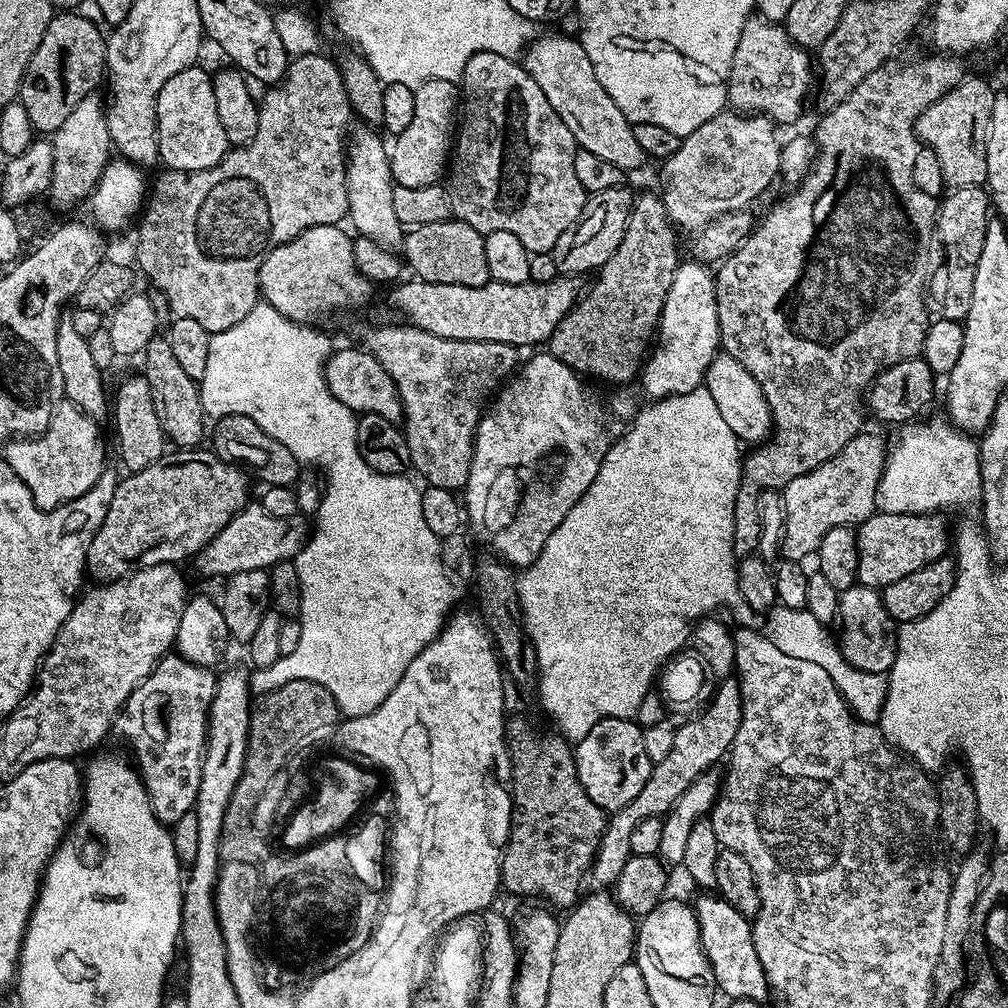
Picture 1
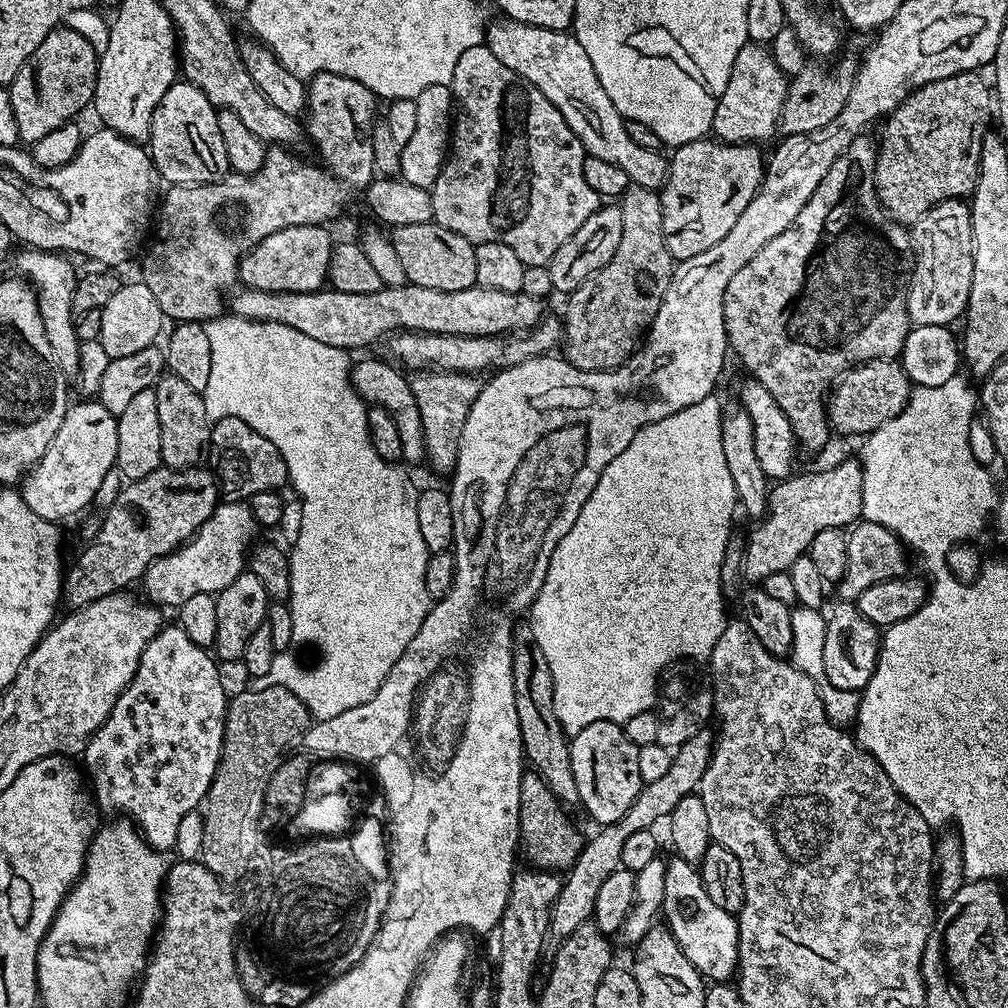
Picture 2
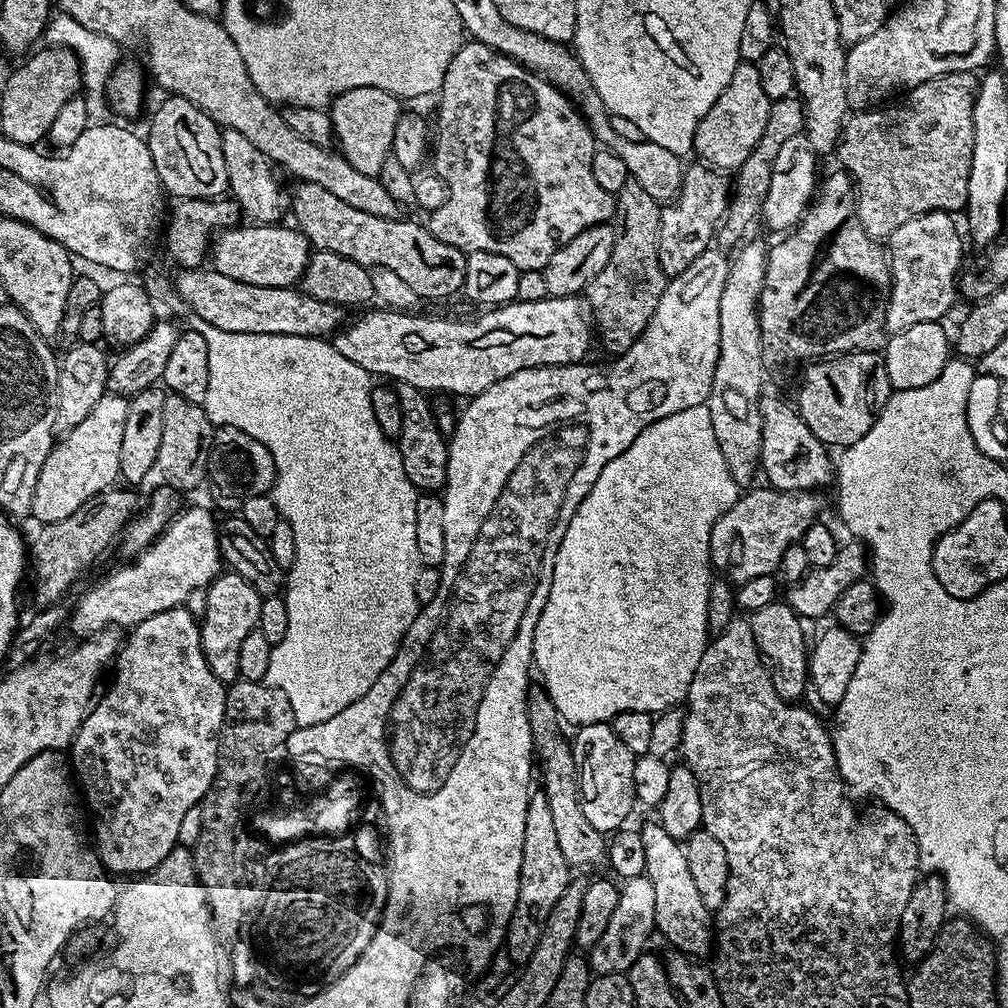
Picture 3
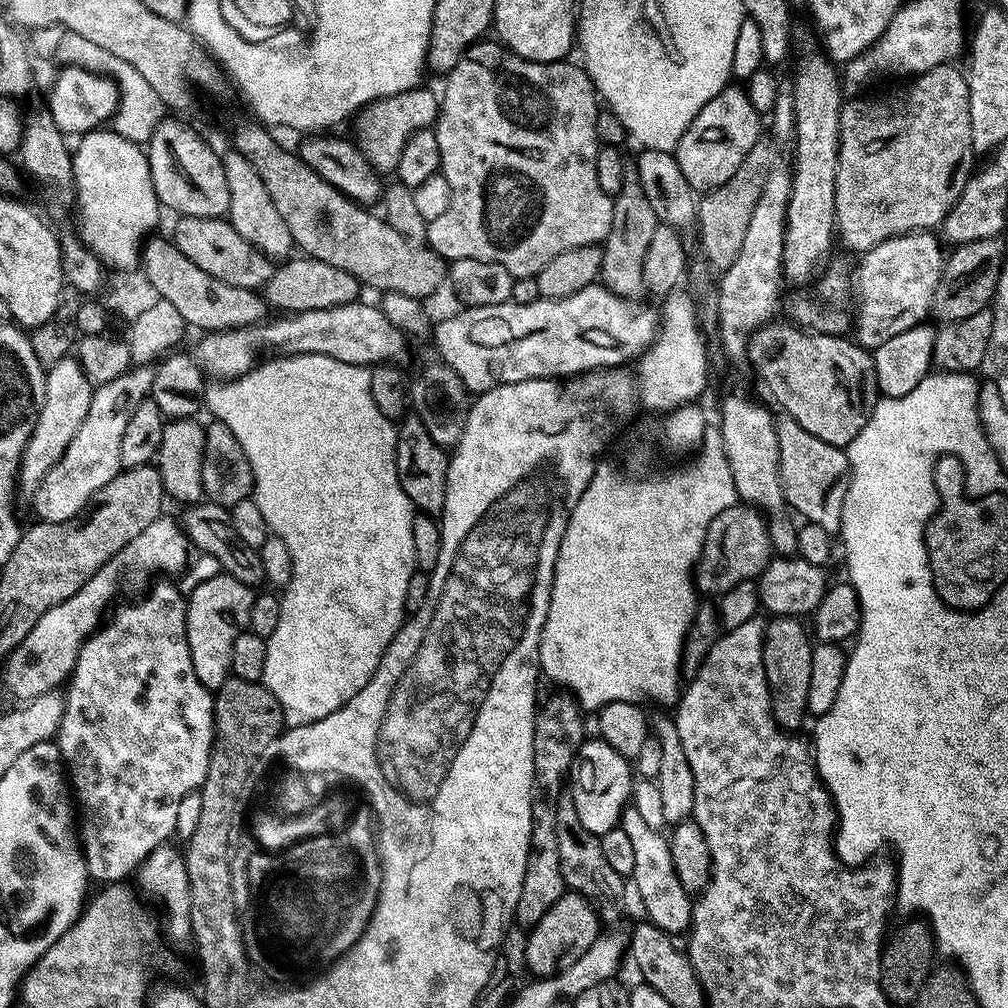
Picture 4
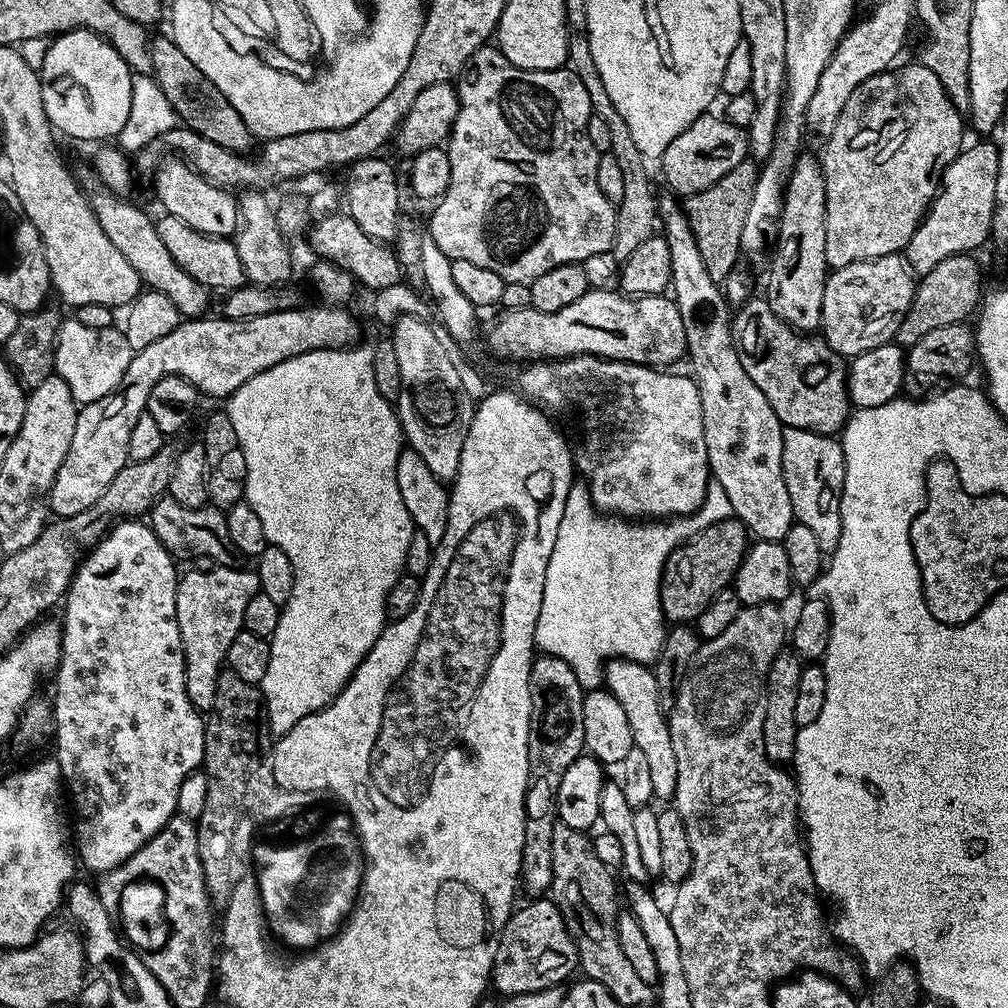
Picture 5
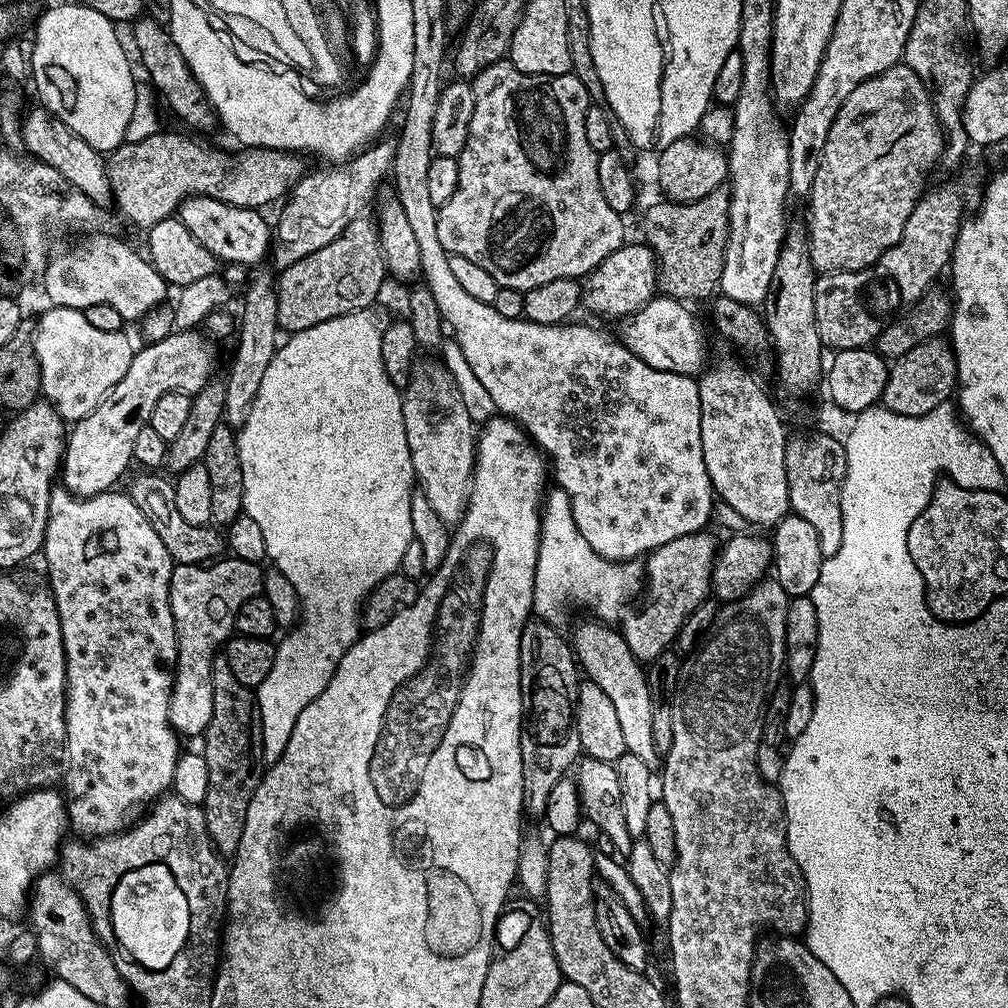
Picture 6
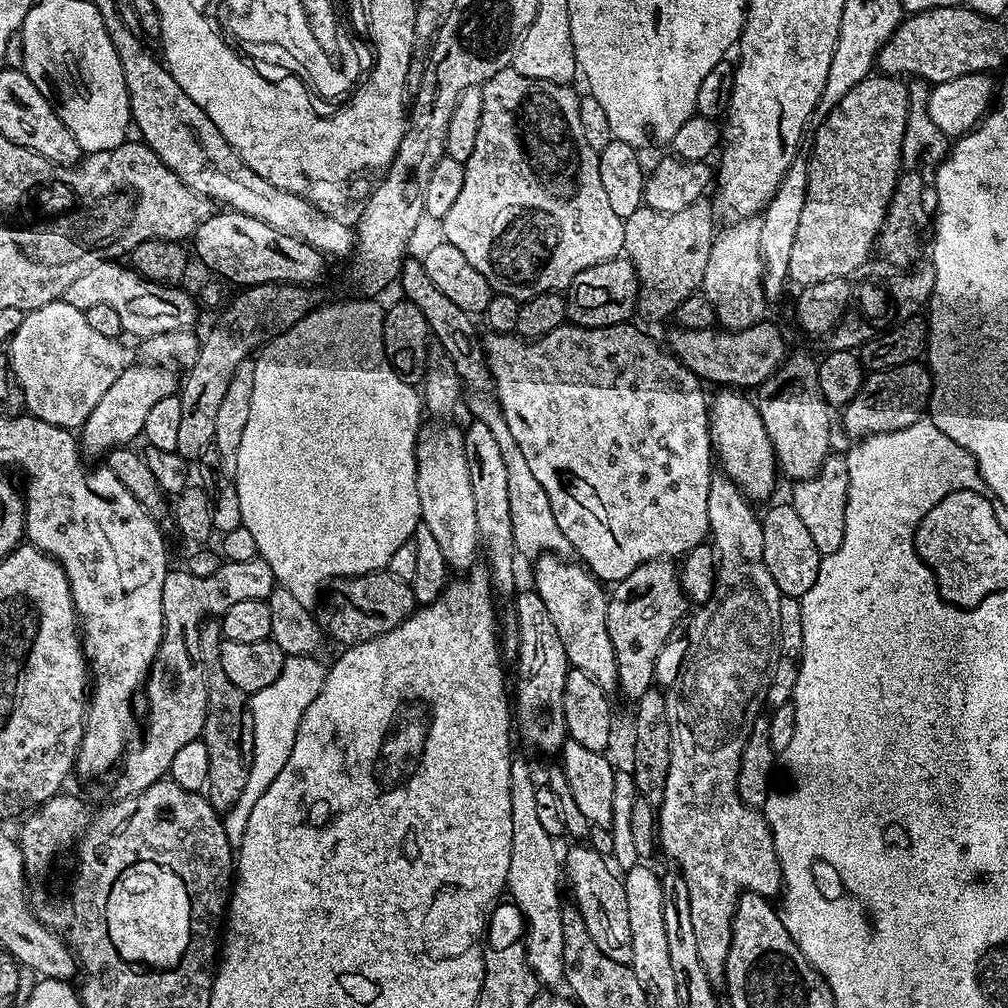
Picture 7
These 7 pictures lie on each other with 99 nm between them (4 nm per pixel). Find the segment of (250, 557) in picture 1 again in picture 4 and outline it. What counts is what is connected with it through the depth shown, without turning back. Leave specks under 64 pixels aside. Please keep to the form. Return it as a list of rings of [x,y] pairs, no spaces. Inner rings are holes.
[[[162,514],[150,522],[150,526],[146,526],[138,538],[126,542],[124,549],[110,558],[110,562],[106,562],[106,566],[102,566],[102,570],[98,570],[98,574],[94,574],[94,578],[90,578],[78,594],[66,598],[66,602],[58,602],[58,606],[50,606],[50,610],[38,618],[34,630],[30,630],[30,634],[26,634],[26,638],[22,638],[19,646],[6,657],[3,661],[4,688],[16,699],[13,701],[27,702],[47,692],[57,691],[71,677],[82,646],[101,627],[106,613],[113,607],[112,599],[120,592],[120,576],[128,584],[147,585],[151,572],[180,574],[189,564],[190,541],[181,521],[171,520],[168,514]]]

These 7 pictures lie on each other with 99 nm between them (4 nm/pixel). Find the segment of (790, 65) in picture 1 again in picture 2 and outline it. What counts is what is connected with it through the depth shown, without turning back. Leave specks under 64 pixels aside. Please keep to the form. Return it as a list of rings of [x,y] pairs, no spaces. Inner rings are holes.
[[[751,42],[744,44],[742,50],[738,50],[738,58],[734,58],[730,82],[726,82],[726,90],[718,102],[718,110],[714,110],[711,135],[726,144],[756,144],[766,139],[771,132],[777,131],[789,83],[789,77],[784,75],[767,47]]]

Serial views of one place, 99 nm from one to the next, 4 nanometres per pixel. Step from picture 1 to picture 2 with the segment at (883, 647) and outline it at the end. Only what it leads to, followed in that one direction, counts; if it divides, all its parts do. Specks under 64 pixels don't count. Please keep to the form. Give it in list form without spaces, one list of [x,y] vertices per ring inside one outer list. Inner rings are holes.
[[[836,602],[832,613],[827,613],[826,619],[822,661],[828,684],[838,691],[859,693],[870,682],[876,669],[882,643],[881,633],[876,625],[868,623],[868,619],[852,602]]]

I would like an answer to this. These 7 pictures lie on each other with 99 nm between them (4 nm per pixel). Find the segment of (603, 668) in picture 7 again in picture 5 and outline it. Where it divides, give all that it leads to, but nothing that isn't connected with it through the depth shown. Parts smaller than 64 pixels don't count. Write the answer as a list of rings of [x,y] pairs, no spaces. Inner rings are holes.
[[[613,658],[604,666],[603,687],[612,692],[618,702],[622,702],[622,710],[626,710],[626,718],[630,718],[630,731],[634,733],[635,748],[645,751],[645,759],[650,765],[653,797],[661,796],[664,802],[671,801],[678,786],[678,757],[674,754],[666,709],[660,704],[655,671],[647,664]]]

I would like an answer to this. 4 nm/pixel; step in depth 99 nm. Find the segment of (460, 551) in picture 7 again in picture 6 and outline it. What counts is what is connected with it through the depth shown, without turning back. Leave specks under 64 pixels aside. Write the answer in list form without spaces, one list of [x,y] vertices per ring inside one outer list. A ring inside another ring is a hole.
[[[417,359],[402,395],[402,418],[415,483],[444,525],[455,526],[464,516],[468,495],[472,492],[472,467],[476,464],[478,439],[477,425],[472,425],[472,412],[451,370],[436,360]]]

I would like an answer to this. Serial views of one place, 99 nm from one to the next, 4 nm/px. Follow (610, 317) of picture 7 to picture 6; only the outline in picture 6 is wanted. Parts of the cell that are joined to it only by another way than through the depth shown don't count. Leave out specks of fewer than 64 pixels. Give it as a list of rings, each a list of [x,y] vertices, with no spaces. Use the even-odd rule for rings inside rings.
[[[626,242],[610,254],[599,266],[588,273],[582,284],[582,304],[596,316],[632,316],[651,302],[658,292],[658,265],[656,256],[647,243]]]

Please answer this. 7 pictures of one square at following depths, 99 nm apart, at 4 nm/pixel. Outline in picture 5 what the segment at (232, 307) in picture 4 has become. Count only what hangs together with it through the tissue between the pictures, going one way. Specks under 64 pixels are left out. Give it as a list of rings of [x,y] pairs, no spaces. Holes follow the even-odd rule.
[[[95,167],[82,169],[78,172],[78,179],[80,189],[87,196],[102,230],[106,230],[106,238],[110,238],[114,247],[125,256],[126,262],[130,262],[130,266],[138,270],[141,285],[170,298],[181,317],[196,318],[203,315],[210,296],[209,289],[203,288],[197,280],[190,278],[190,274],[186,274],[186,270],[182,270],[182,266],[178,266],[178,262],[170,258],[170,250],[166,250],[166,246],[162,246],[162,238],[158,238],[153,217],[148,217],[138,205],[131,204],[121,193],[111,192],[97,176]]]

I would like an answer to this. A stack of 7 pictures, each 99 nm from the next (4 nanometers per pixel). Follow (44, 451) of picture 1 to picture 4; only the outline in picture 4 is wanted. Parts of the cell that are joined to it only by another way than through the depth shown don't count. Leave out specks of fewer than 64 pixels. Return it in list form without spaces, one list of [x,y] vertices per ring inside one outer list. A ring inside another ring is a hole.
[[[132,366],[123,376],[99,385],[93,391],[90,410],[78,426],[78,434],[70,438],[66,454],[42,478],[36,495],[30,504],[36,507],[37,517],[46,522],[66,522],[85,508],[92,496],[106,486],[122,471],[122,434],[130,423],[130,414],[138,410],[138,402],[149,399],[152,391],[153,369],[148,366]]]

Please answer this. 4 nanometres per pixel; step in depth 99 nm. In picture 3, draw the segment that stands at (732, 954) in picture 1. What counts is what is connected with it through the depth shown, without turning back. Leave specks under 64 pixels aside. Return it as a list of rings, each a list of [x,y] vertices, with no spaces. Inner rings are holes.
[[[652,822],[639,829],[643,847],[646,849],[645,873],[654,886],[654,918],[656,932],[664,935],[677,952],[683,952],[692,958],[700,958],[704,951],[714,944],[714,920],[706,902],[694,887],[694,877],[690,875],[690,866],[686,866],[681,841],[670,838],[658,822]]]

